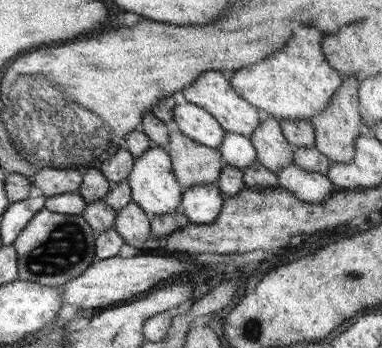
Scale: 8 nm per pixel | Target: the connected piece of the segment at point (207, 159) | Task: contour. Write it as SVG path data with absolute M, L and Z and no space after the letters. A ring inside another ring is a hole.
M174 120L166 126L169 134L167 150L172 159L172 170L183 189L216 183L225 166L219 150L201 145L183 135Z

